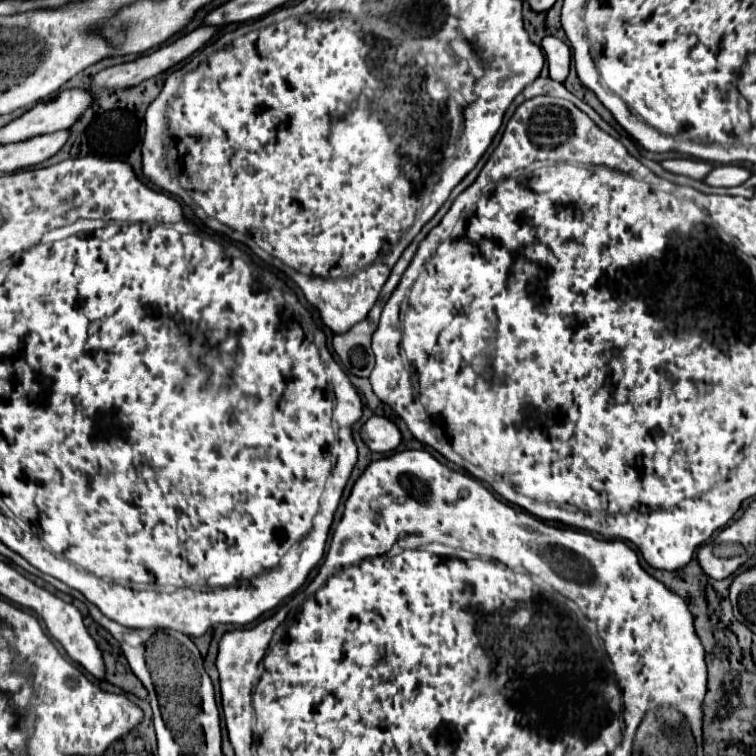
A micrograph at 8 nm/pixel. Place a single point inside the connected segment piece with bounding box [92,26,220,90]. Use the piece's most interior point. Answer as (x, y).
(126, 75)

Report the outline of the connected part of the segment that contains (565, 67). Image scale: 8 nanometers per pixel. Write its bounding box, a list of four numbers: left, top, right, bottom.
[540,36,570,82]

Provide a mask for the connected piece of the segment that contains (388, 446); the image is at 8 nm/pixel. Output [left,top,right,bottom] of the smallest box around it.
[360,416,402,454]

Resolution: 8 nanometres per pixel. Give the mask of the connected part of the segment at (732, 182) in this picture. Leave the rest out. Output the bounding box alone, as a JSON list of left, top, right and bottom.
[704,166,750,186]

